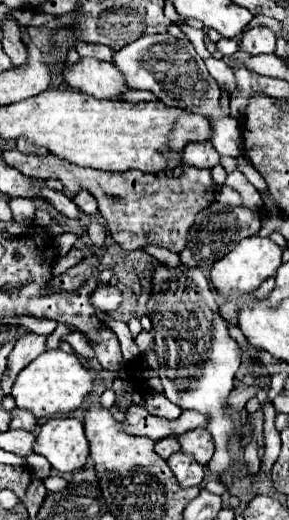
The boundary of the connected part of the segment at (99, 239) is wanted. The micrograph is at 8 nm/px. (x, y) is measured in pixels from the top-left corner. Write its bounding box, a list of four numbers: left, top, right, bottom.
[86,221,106,249]

